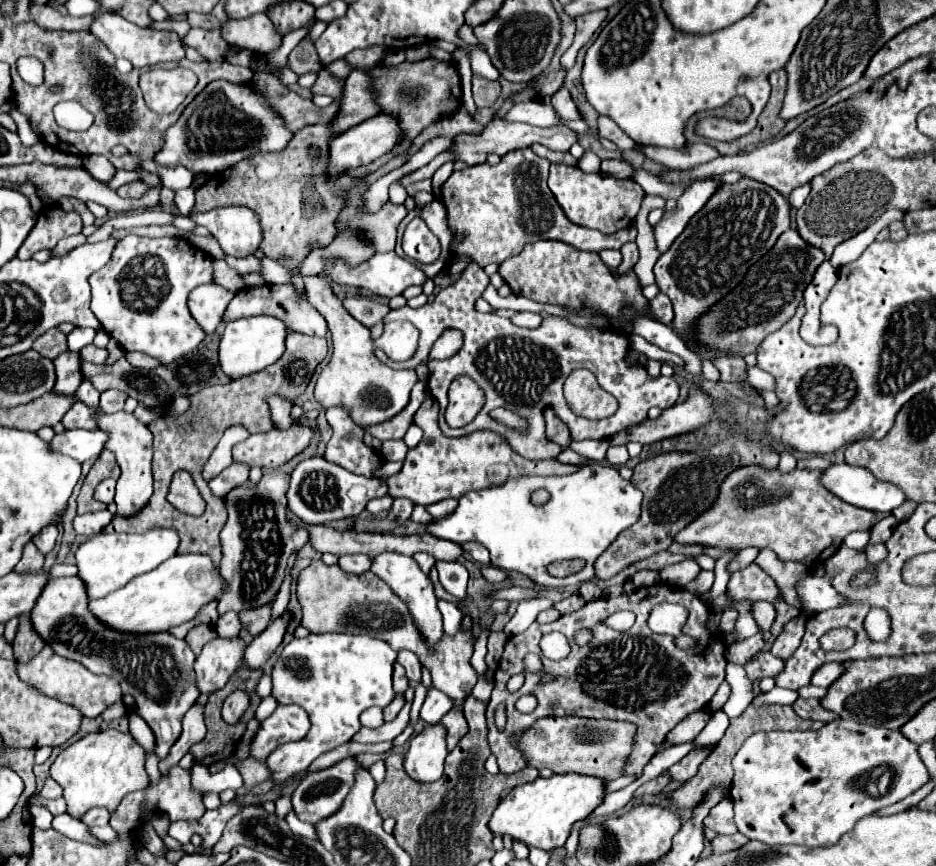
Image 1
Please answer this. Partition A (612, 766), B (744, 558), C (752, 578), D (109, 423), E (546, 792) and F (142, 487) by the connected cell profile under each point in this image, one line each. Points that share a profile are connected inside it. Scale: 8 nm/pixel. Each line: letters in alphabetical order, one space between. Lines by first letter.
A
B
C
D F
E

